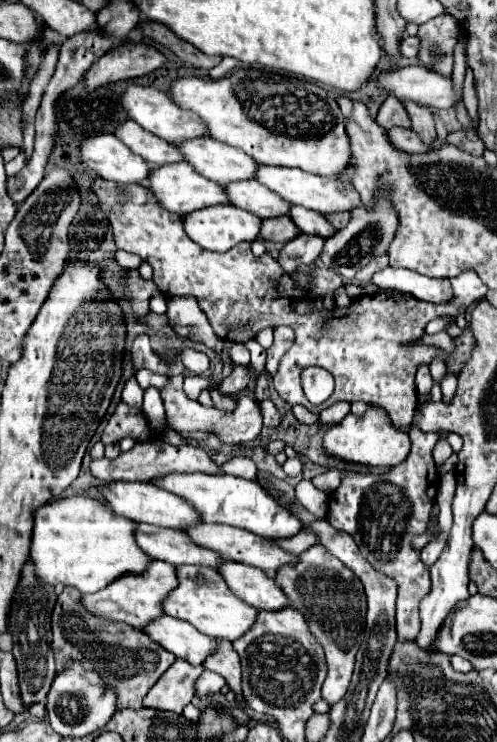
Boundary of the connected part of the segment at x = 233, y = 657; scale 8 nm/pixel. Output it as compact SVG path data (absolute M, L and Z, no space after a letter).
M218 641L218 653L212 653L206 661L204 667L208 671L214 671L226 679L230 689L236 693L236 699L244 705L244 697L240 691L240 657L234 651L230 641Z

